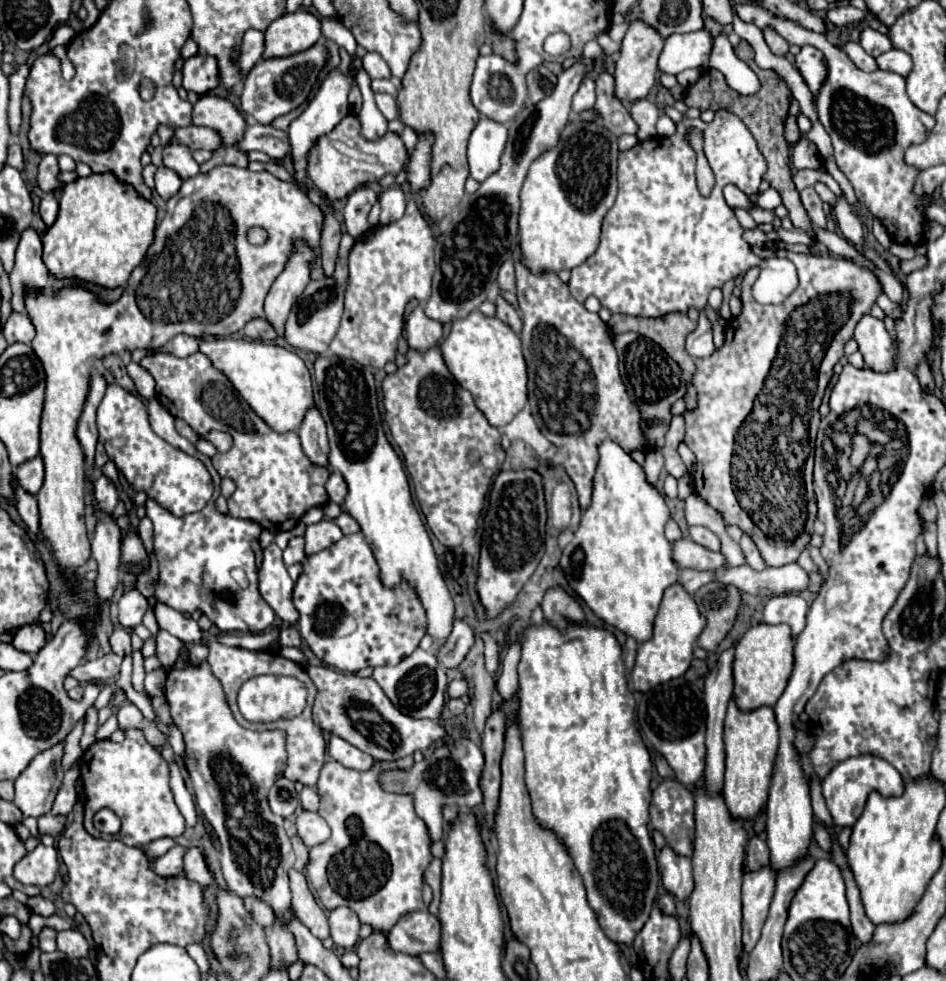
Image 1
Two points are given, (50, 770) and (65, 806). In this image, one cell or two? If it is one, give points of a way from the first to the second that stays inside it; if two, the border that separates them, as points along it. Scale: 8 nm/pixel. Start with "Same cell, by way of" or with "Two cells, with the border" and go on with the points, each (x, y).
Two cells, with the border (51, 813), (57, 792), (59, 791), (59, 788), (62, 784), (62, 777), (64, 776), (64, 771)

